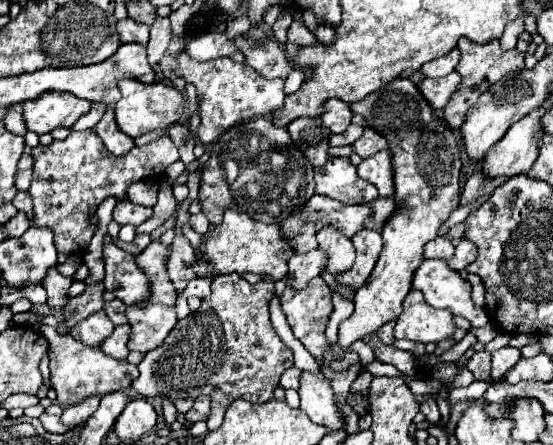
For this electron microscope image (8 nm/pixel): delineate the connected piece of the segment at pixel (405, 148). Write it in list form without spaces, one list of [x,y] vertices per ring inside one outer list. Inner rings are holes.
[[[393,79],[385,87],[369,93],[365,99],[355,101],[349,107],[351,107],[353,113],[363,115],[367,125],[371,129],[379,131],[389,143],[389,153],[391,153],[391,163],[393,163],[393,181],[395,181],[393,199],[395,199],[397,209],[393,211],[393,215],[383,225],[385,245],[383,245],[381,257],[379,257],[379,261],[373,269],[373,275],[369,275],[369,283],[365,283],[365,287],[357,289],[357,293],[355,293],[355,311],[347,321],[343,321],[339,325],[339,345],[343,345],[345,349],[353,341],[375,333],[381,327],[381,323],[399,317],[403,299],[411,289],[413,271],[421,265],[423,245],[437,237],[439,227],[447,221],[449,213],[453,209],[457,209],[459,195],[461,195],[461,189],[459,189],[459,173],[461,173],[459,137],[447,123],[443,123],[443,119],[439,119],[435,115],[435,111],[429,107],[425,97],[419,93],[419,89],[409,79]]]

